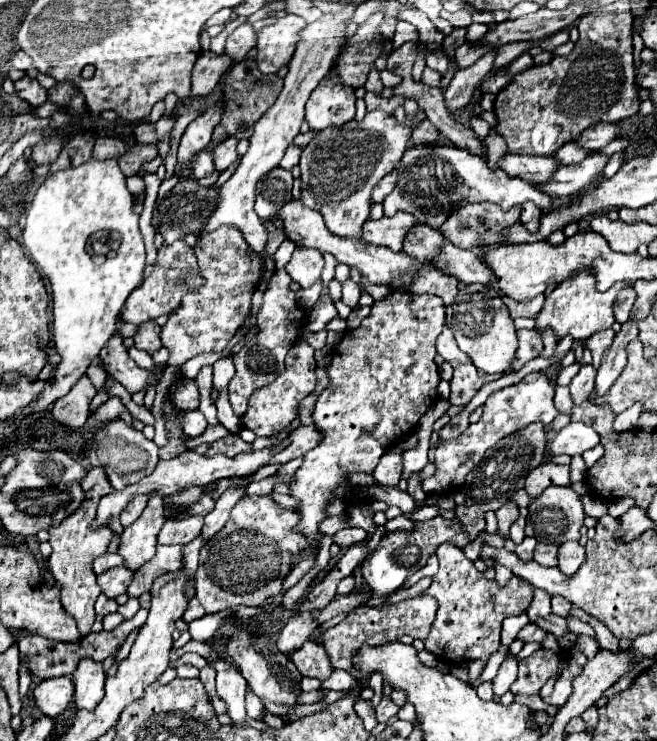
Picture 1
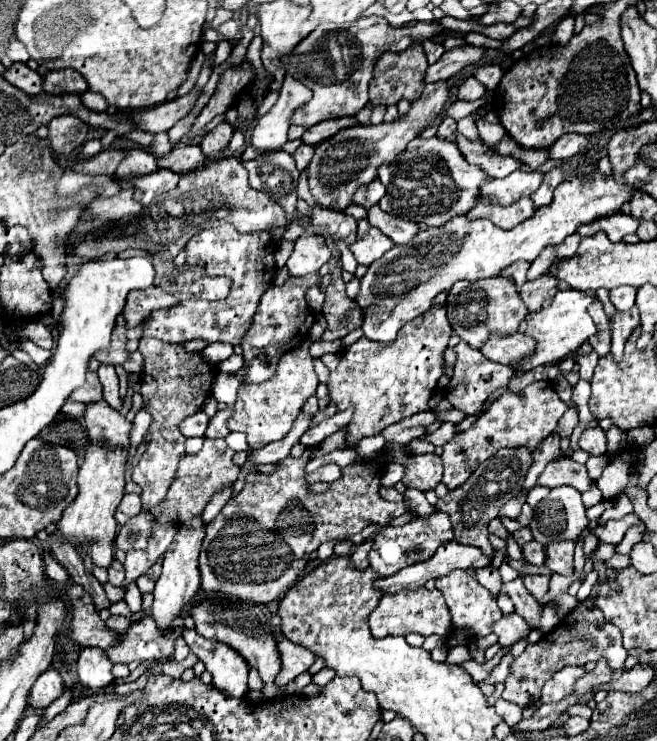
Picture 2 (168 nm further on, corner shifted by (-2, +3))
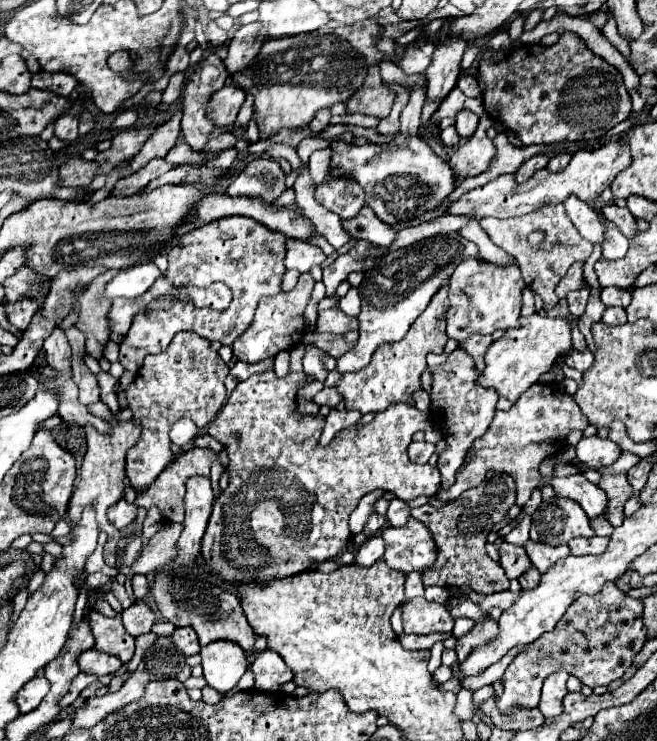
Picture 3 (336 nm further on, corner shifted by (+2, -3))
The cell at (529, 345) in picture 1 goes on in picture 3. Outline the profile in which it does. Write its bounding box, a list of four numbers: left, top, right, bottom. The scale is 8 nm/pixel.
[461,333,491,371]

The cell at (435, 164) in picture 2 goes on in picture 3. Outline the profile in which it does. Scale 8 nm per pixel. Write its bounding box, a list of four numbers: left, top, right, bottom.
[331,83,455,225]

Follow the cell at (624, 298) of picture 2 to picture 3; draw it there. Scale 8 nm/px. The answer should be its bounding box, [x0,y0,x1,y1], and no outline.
[601,287,631,307]

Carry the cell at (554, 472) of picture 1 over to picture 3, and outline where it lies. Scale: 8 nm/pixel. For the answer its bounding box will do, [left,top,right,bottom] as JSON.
[551,473,607,517]

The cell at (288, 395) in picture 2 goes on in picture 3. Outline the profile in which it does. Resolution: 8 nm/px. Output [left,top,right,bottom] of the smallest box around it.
[201,371,439,585]

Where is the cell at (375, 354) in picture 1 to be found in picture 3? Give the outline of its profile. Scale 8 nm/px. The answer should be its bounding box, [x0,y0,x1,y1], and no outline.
[337,285,449,415]

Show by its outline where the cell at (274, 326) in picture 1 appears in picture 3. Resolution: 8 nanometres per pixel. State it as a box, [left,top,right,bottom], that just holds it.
[233,273,313,363]

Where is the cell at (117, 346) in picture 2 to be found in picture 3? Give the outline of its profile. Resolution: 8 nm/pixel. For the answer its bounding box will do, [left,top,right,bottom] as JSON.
[77,269,119,359]

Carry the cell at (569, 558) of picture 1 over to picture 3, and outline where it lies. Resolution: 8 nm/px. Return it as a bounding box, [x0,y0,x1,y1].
[525,541,571,573]

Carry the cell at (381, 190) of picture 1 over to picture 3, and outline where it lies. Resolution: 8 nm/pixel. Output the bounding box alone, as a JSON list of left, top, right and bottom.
[315,181,365,219]

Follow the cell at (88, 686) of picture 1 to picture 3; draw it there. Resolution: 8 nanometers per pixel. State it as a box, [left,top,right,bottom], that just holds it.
[79,649,121,679]

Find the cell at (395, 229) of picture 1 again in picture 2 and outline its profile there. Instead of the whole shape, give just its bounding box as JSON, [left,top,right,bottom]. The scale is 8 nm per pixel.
[349,219,393,265]

